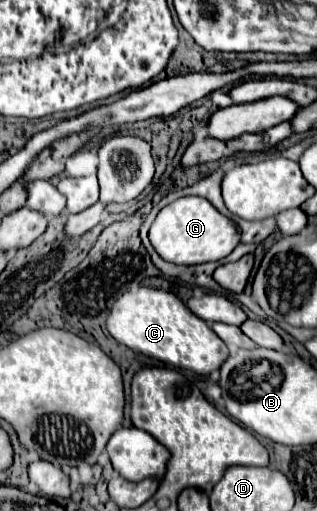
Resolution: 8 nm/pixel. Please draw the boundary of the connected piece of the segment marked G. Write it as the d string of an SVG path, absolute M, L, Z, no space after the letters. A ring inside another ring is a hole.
M185 196L185 198L171 202L157 214L149 230L149 240L155 252L163 260L173 262L173 264L195 266L195 264L217 262L217 260L227 258L239 244L239 228L231 218L221 214L207 200Z

